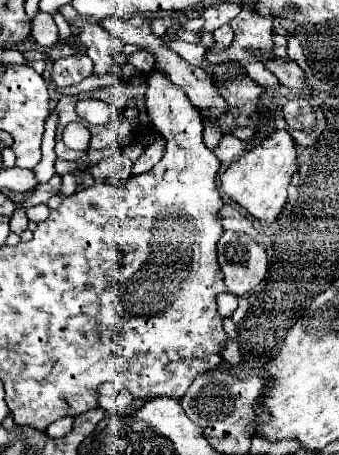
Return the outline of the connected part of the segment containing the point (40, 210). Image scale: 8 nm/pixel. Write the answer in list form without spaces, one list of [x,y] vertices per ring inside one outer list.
[[[35,205],[35,207],[29,207],[27,209],[27,218],[29,221],[33,221],[35,223],[39,223],[43,221],[45,217],[49,217],[49,209],[47,209],[47,205]]]

